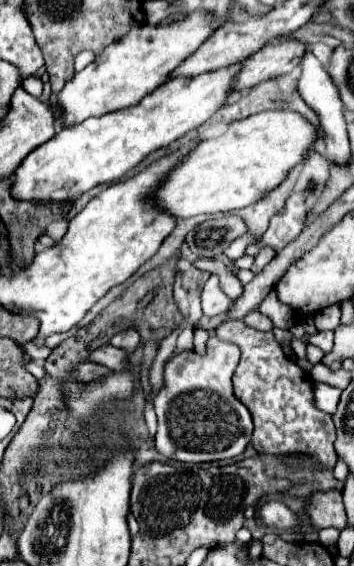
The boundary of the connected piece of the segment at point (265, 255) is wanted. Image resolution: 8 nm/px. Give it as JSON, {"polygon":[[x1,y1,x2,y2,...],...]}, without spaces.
{"polygon":[[266,246,264,250,260,250,258,256,256,256,256,260,254,260,254,268,256,268,256,272,262,270,274,256,276,256,276,252,274,252,274,250,268,250,268,246]]}

